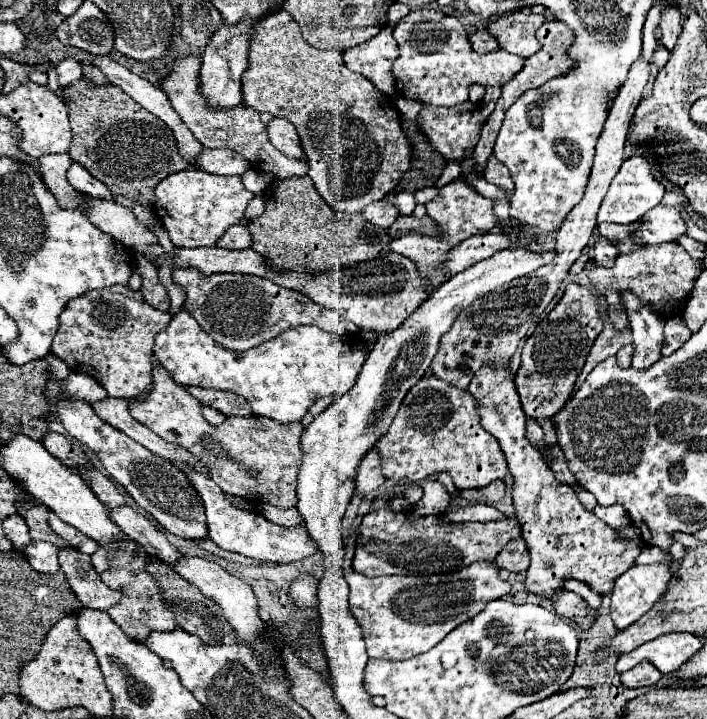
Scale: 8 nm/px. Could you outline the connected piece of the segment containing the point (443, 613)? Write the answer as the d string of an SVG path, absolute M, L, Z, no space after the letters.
M479 560L451 574L381 578L345 574L351 588L351 612L363 630L367 654L383 660L405 660L431 650L453 628L477 616L485 604L511 592L511 582L503 580L499 572L495 562Z

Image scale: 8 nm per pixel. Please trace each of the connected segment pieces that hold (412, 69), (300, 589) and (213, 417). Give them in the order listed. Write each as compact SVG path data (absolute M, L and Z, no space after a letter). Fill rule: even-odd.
M435 8L411 10L393 30L399 44L399 56L393 62L393 78L397 94L435 106L457 106L469 98L471 84L503 86L525 66L525 58L505 50L477 54L473 52L467 32L455 16L447 16Z
M309 574L299 576L289 590L289 596L297 606L305 608L317 608L317 580Z
M201 404L201 412L203 412L203 418L205 418L209 424L213 424L213 426L219 426L219 424L225 422L225 416L223 416L221 412L217 412L215 408L207 406L207 404Z

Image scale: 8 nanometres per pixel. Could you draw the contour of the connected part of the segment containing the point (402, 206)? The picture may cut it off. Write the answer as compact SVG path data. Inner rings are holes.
M399 192L395 198L397 198L397 208L399 208L399 212L411 216L413 210L415 210L415 206L417 206L413 194L409 194L409 192Z

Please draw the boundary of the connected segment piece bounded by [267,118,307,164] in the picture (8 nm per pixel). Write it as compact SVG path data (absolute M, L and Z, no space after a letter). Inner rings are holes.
M275 118L271 124L267 124L267 130L269 130L269 140L275 144L277 150L281 150L287 158L295 158L295 160L301 160L307 164L299 134L289 120Z

